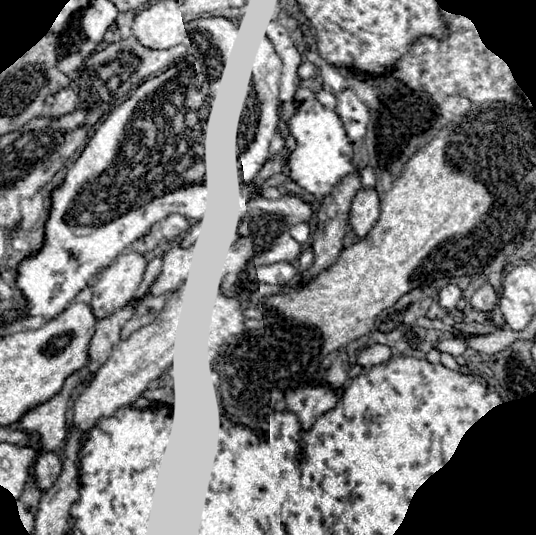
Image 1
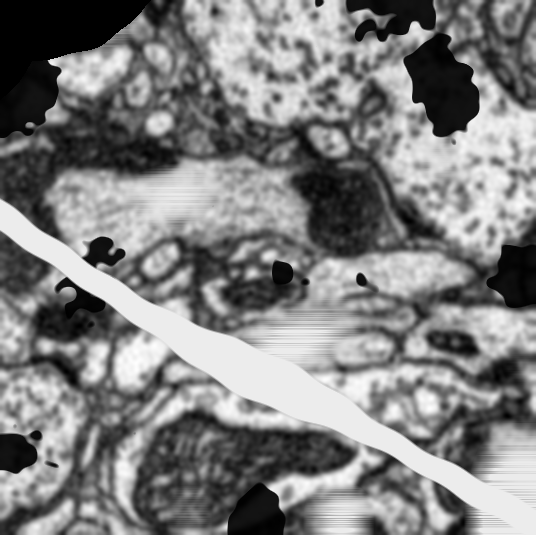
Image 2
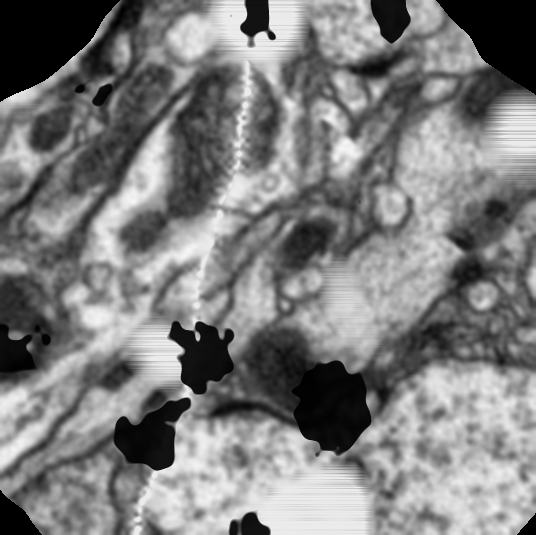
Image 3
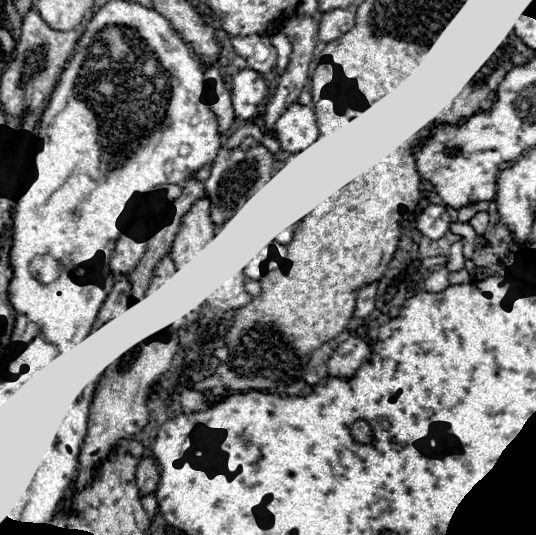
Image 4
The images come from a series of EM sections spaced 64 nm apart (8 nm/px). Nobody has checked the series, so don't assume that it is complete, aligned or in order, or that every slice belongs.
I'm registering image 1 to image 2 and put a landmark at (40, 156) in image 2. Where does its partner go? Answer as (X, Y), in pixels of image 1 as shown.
(522, 204)

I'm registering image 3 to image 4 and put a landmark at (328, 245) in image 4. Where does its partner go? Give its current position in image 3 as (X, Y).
(366, 281)

